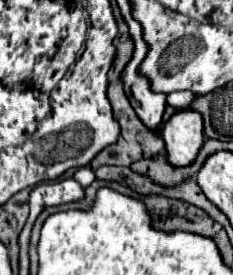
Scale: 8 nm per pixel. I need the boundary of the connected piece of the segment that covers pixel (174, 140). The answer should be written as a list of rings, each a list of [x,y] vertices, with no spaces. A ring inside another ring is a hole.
[[[194,109],[176,111],[162,127],[168,161],[172,165],[188,165],[196,159],[204,143],[204,121]]]

